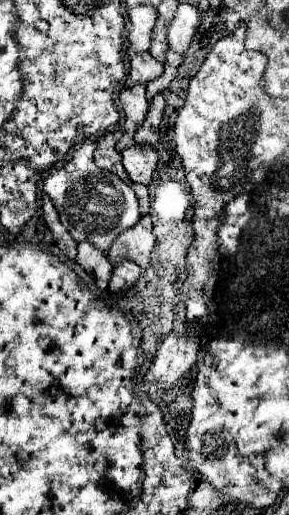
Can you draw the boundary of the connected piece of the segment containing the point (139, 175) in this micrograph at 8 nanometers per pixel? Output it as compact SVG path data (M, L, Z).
M134 144L122 152L122 166L132 182L150 186L152 174L156 170L156 150L150 144Z

